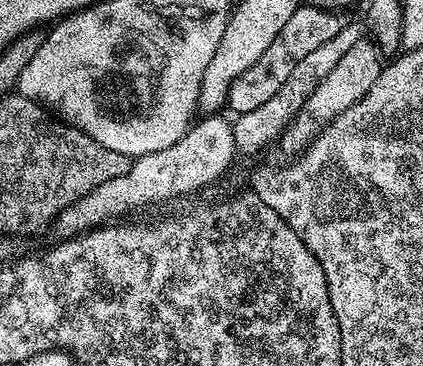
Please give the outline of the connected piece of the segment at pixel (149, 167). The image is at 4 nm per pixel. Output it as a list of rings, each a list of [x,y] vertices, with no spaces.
[[[204,116],[193,121],[178,144],[170,144],[170,148],[162,148],[162,152],[150,152],[135,159],[125,175],[107,180],[66,208],[54,222],[59,237],[64,240],[75,238],[119,219],[116,217],[127,210],[152,206],[155,202],[168,202],[171,198],[204,190],[211,182],[218,181],[231,168],[232,157],[238,154],[232,122],[220,117],[224,116]]]

